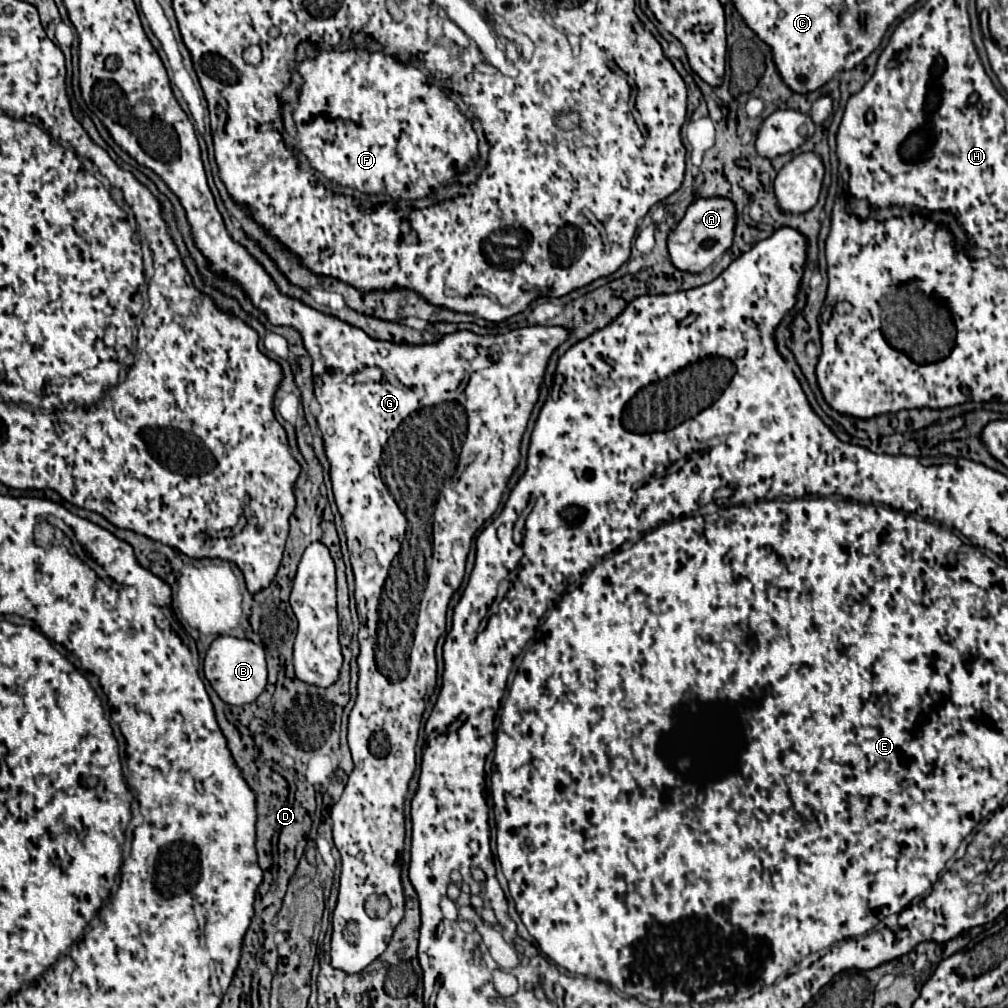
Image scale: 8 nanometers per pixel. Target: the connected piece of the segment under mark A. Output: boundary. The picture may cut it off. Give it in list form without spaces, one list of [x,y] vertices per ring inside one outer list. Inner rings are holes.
[[[700,198],[696,200],[686,216],[672,228],[668,236],[668,252],[674,268],[680,272],[700,274],[706,266],[710,266],[716,258],[720,258],[730,246],[734,236],[734,204],[726,198]]]

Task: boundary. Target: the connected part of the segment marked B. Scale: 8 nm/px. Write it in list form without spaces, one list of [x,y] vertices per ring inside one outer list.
[[[232,636],[216,638],[210,644],[206,658],[204,658],[204,676],[226,704],[234,704],[234,706],[250,704],[262,694],[262,690],[266,686],[264,650],[262,650],[262,646],[258,646],[250,640],[240,640],[240,638],[232,638]]]

